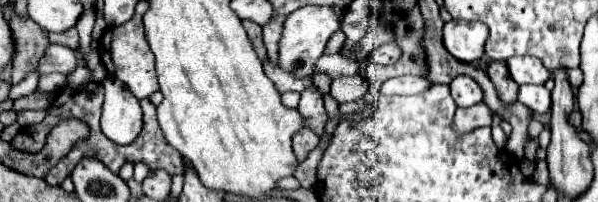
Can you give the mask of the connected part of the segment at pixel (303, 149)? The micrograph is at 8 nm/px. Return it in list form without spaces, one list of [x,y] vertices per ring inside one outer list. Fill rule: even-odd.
[[[303,127],[303,129],[299,129],[293,135],[293,151],[295,151],[299,163],[305,161],[305,157],[309,155],[311,149],[317,147],[317,143],[319,143],[319,135],[315,131],[311,131],[311,129],[305,129]]]

